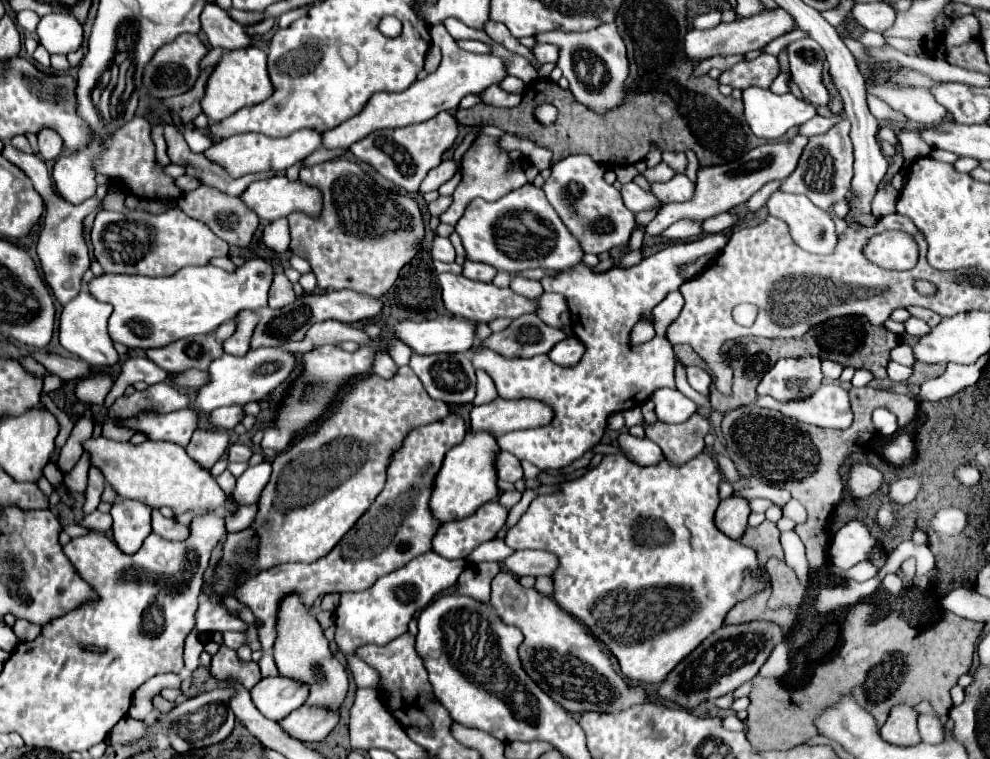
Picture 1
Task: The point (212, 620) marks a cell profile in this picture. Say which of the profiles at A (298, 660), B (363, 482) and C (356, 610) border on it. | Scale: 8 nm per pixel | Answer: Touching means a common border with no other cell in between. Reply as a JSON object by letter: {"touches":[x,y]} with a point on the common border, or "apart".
{"A":"apart","B":{"touches":[211,600]},"C":"apart"}

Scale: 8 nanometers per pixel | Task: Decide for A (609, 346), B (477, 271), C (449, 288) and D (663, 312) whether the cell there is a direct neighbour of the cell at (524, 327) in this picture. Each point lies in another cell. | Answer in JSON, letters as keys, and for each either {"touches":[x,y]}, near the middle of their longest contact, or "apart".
{"A":{"touches":[507,356]},"B":"apart","C":{"touches":[523,314]},"D":"apart"}

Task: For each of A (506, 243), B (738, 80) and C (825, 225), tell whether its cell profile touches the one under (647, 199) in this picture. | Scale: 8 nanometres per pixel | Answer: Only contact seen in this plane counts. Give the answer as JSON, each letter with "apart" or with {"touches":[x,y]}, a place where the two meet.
{"A":"apart","B":"apart","C":"apart"}

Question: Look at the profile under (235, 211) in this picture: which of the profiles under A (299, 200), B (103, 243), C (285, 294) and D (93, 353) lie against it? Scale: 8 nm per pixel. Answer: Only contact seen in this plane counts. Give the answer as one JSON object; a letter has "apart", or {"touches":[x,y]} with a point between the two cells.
{"A":{"touches":[250,208]},"B":{"touches":[202,222]},"C":"apart","D":"apart"}

